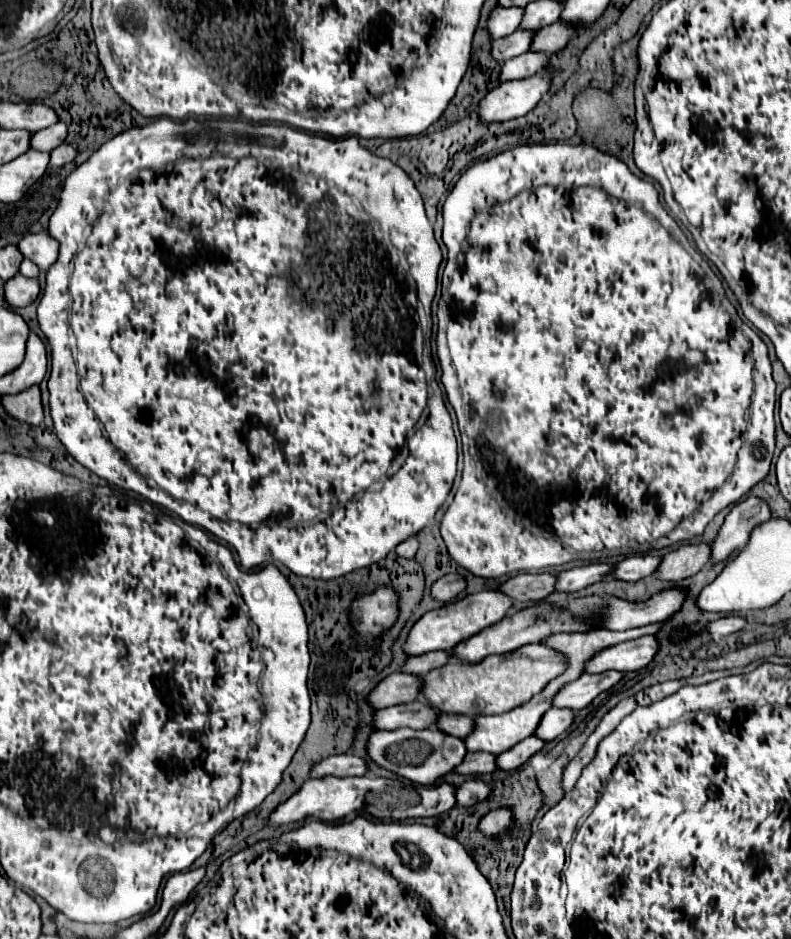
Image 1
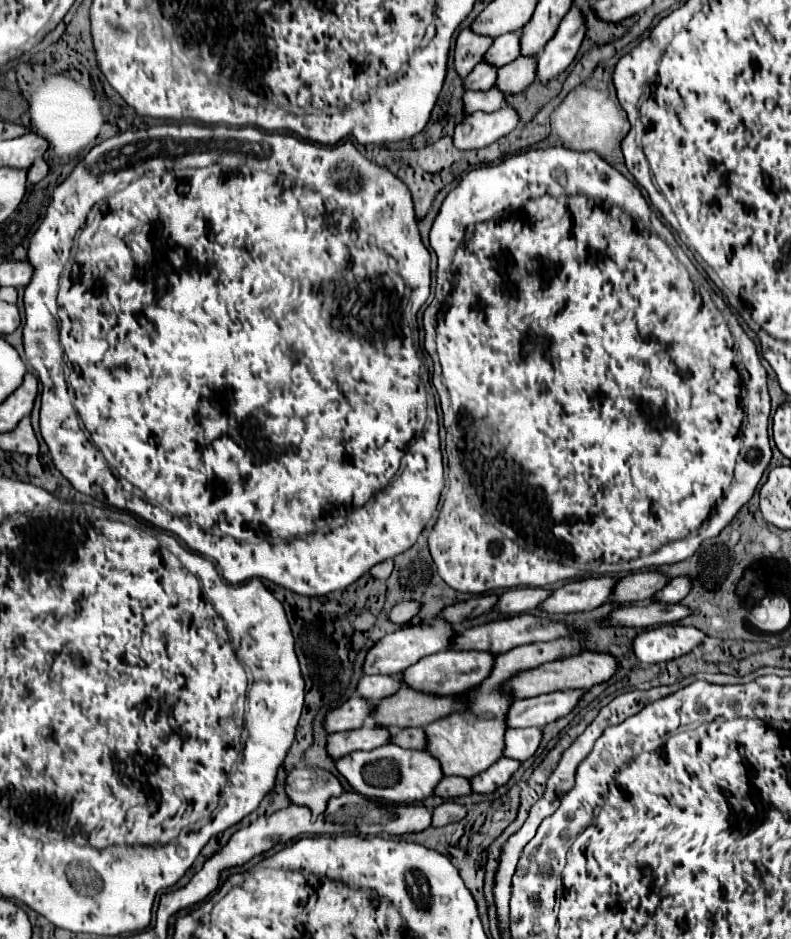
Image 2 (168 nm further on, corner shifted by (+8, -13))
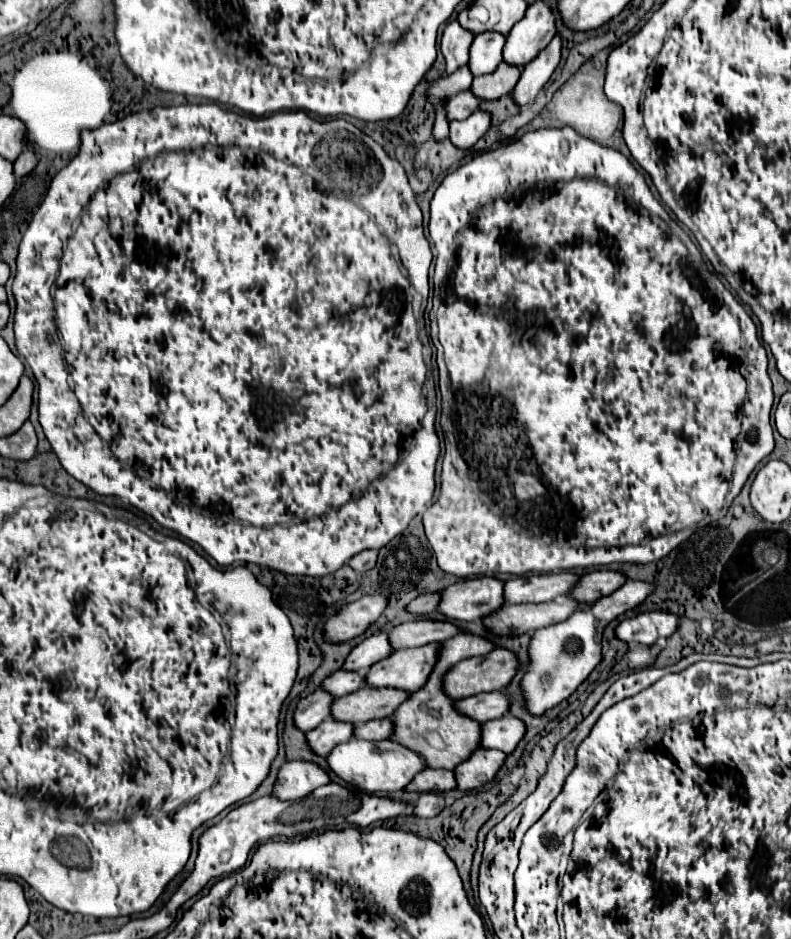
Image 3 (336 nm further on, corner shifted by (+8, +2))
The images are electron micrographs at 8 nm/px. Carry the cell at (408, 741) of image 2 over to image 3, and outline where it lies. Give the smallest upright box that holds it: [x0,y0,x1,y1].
[354,719,392,741]

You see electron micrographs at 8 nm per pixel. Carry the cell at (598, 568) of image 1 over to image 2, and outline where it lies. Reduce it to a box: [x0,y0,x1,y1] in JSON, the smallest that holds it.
[498,588,552,614]

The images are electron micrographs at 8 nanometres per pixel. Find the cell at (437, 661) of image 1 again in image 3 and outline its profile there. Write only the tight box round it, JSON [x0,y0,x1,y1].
[320,671,364,697]

